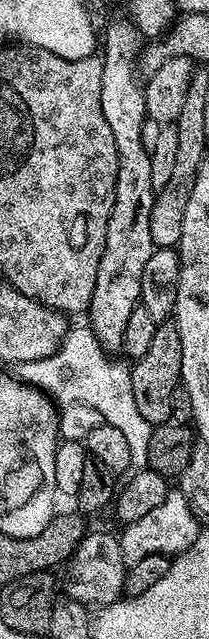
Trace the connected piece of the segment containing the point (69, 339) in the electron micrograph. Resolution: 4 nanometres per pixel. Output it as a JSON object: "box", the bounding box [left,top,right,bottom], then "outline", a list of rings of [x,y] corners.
{"box":[17,326,154,474],"outline":[[[72,326],[59,344],[58,350],[46,358],[25,362],[18,366],[17,375],[22,381],[38,388],[60,406],[69,404],[90,405],[101,413],[105,423],[124,434],[128,442],[130,465],[128,472],[135,474],[148,468],[149,440],[154,426],[141,416],[134,400],[130,366],[126,362],[111,361],[97,341],[90,326]]]}

